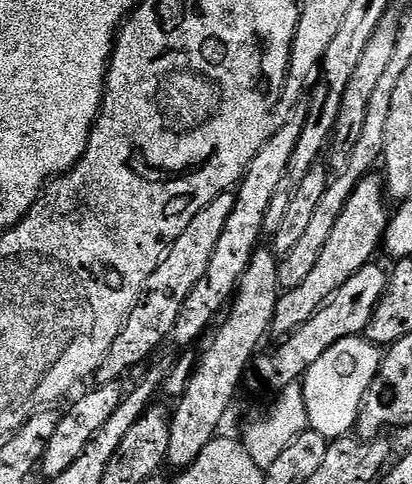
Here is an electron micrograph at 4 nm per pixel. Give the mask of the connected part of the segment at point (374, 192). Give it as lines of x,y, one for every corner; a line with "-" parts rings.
369,175
358,182
346,200
330,239
322,247
310,275
303,279
297,289
287,290
278,299
271,328
273,334
277,333
277,338
287,337
299,325
310,320
350,278
358,275
358,271
362,271
362,267
366,267
375,258
372,256
375,255
376,248
381,248
390,220
390,208
388,209
387,203
389,204
386,200
386,185
379,176

